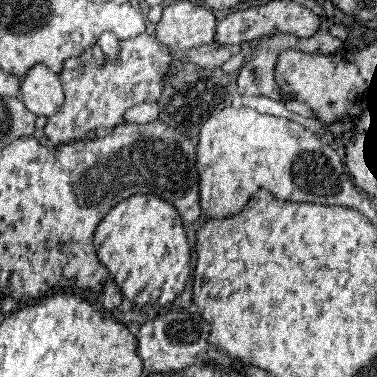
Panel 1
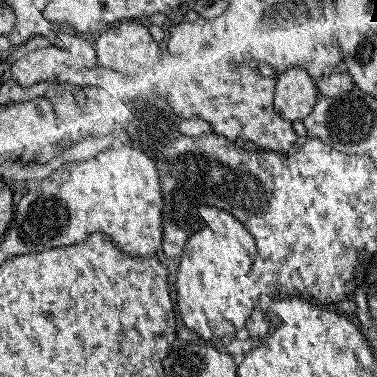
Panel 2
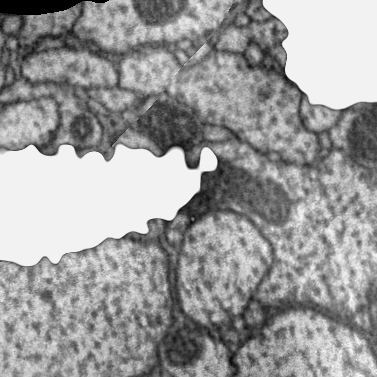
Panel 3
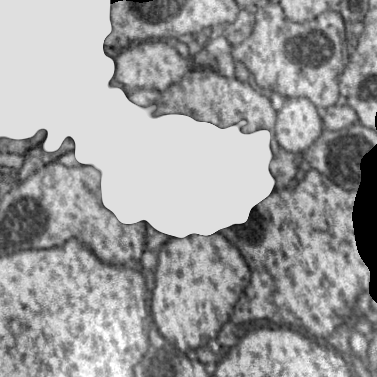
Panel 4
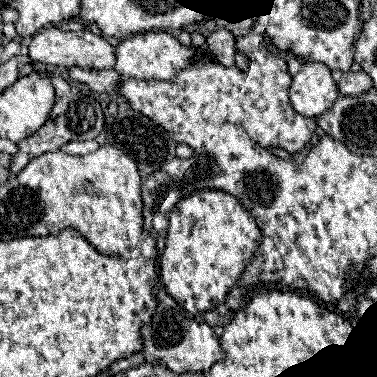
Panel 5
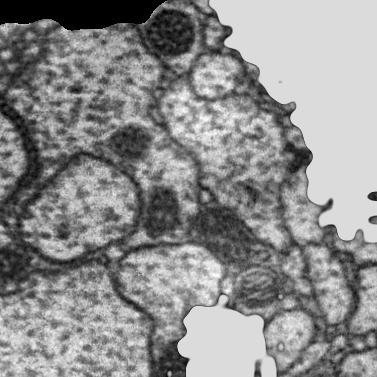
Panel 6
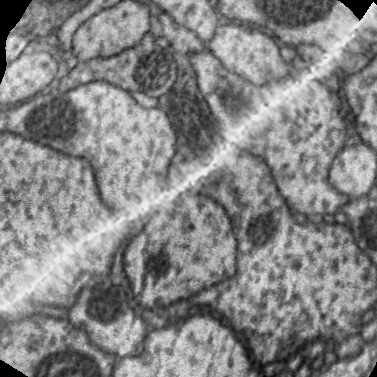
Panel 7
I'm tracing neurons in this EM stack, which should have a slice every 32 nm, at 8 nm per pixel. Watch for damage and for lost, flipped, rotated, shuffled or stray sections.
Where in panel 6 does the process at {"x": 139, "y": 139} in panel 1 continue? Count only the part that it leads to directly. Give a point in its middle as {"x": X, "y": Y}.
{"x": 91, "y": 90}

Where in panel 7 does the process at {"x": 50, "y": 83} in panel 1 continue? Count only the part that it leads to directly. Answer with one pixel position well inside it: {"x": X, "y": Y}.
{"x": 353, "y": 173}

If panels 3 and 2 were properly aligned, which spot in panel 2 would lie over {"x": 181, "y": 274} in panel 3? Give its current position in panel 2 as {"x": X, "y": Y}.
{"x": 181, "y": 288}

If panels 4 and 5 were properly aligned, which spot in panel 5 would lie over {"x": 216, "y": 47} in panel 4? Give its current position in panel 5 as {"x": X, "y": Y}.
{"x": 218, "y": 40}

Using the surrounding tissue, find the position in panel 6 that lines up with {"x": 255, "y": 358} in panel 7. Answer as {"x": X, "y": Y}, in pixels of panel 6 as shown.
{"x": 7, "y": 104}

